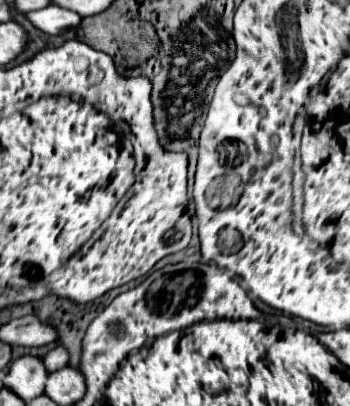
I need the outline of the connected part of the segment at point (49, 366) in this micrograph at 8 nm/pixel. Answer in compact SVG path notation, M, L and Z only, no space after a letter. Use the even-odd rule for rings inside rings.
M56 347L56 349L48 351L46 355L42 355L40 359L42 359L42 363L44 363L46 371L48 371L48 373L54 373L56 369L66 367L66 361L68 361L68 351L66 351L64 347Z

